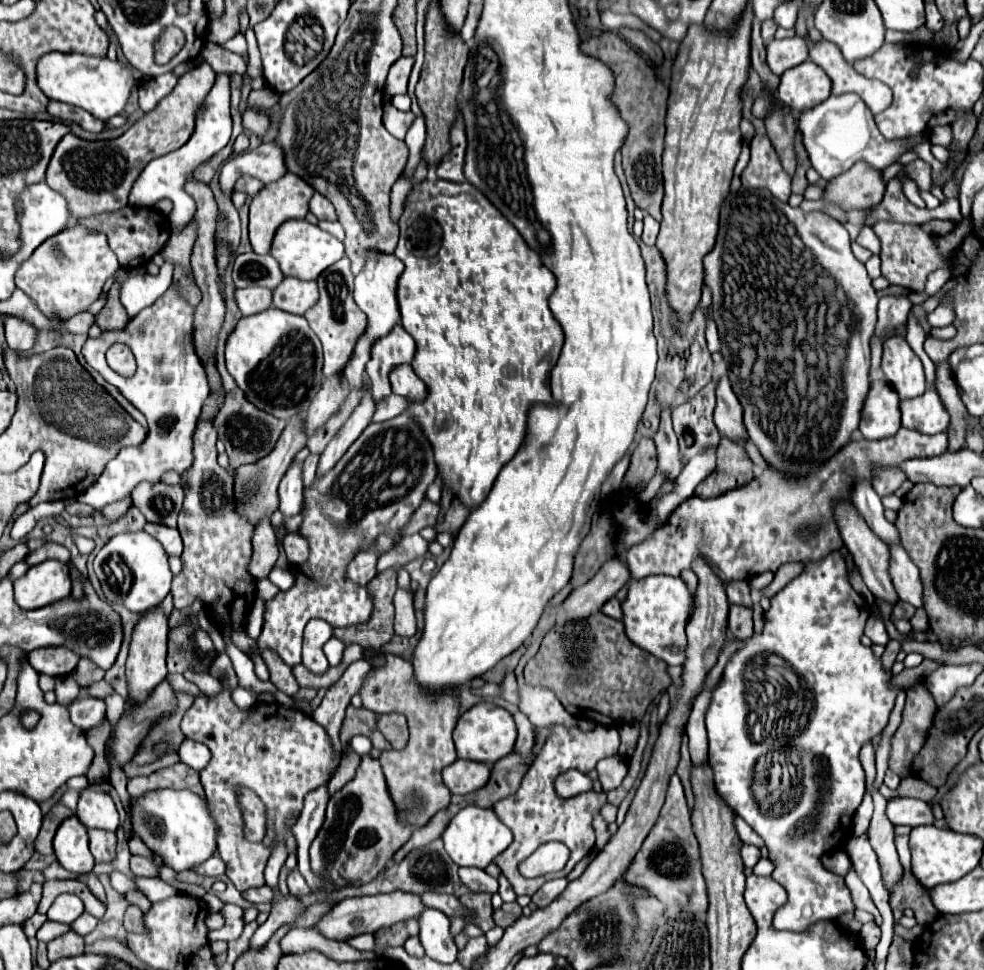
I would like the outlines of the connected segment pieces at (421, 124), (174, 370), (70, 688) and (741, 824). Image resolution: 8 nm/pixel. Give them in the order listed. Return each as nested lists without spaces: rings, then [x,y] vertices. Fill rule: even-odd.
[[[423,116],[415,118],[415,122],[411,124],[407,136],[405,136],[405,144],[409,146],[409,160],[407,166],[403,168],[407,172],[407,176],[413,176],[417,164],[421,162],[421,150],[423,150],[423,142],[426,140],[426,126]]]
[[[169,288],[153,306],[129,320],[123,330],[105,330],[99,338],[89,338],[83,346],[83,356],[91,368],[95,368],[109,384],[117,386],[119,392],[145,414],[149,432],[141,446],[123,448],[117,458],[105,466],[97,482],[77,500],[93,508],[103,508],[127,498],[139,482],[161,482],[163,474],[169,470],[183,474],[193,464],[195,422],[209,396],[207,376],[193,346],[193,306],[189,306],[177,290]],[[115,342],[129,346],[137,358],[137,372],[131,378],[119,376],[105,362],[105,352]]]
[[[61,676],[61,678],[55,678],[55,694],[57,694],[57,702],[61,704],[61,706],[67,706],[67,704],[71,704],[79,694],[81,694],[81,690],[77,688],[77,684],[75,684],[75,680],[69,676]]]
[[[737,815],[735,816],[735,827],[742,842],[757,846],[757,848],[761,848],[761,846],[765,844],[765,842],[761,840],[761,836],[755,834],[755,831]]]

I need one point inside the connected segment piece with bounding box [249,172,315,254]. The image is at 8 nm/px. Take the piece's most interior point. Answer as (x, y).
(289, 197)

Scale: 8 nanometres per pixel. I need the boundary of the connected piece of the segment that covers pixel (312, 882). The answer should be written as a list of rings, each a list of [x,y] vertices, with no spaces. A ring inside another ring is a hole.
[[[323,784],[323,788],[315,788],[315,792],[309,792],[307,800],[303,802],[303,812],[301,812],[301,816],[299,816],[299,820],[295,822],[295,828],[293,828],[295,840],[297,840],[297,858],[299,858],[297,868],[303,874],[303,878],[307,880],[307,884],[313,892],[333,892],[333,890],[337,890],[335,884],[323,882],[309,868],[309,844],[313,842],[315,834],[319,832],[319,828],[325,820],[327,802],[329,802],[327,784]]]

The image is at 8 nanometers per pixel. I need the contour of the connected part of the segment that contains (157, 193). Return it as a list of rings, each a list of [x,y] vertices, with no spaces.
[[[227,72],[217,74],[211,92],[207,94],[205,102],[201,104],[201,108],[197,112],[197,126],[195,126],[195,132],[189,138],[189,142],[171,154],[165,154],[161,158],[151,160],[145,166],[145,170],[141,172],[141,176],[137,178],[137,182],[133,184],[133,190],[129,194],[129,206],[133,206],[133,208],[151,208],[157,200],[169,198],[173,202],[173,212],[169,216],[169,222],[171,233],[174,235],[181,233],[184,225],[189,222],[196,210],[195,202],[192,202],[191,196],[185,194],[185,174],[193,172],[199,164],[203,164],[205,160],[209,160],[213,154],[217,154],[221,148],[225,148],[229,144],[229,138],[231,138],[229,82],[231,82],[231,76]]]

